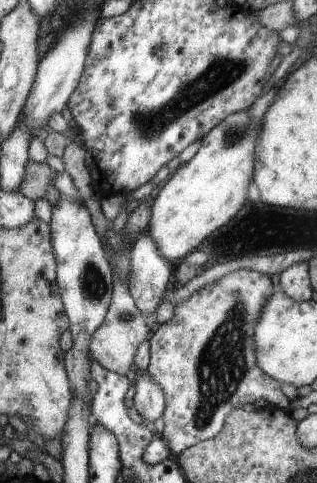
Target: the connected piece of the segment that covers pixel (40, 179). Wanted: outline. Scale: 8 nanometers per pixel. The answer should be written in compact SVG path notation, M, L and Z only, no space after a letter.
M29 160L27 173L23 177L19 192L33 202L43 199L49 187L53 186L53 181L57 179L55 175L57 172L51 169L46 162L35 163Z

